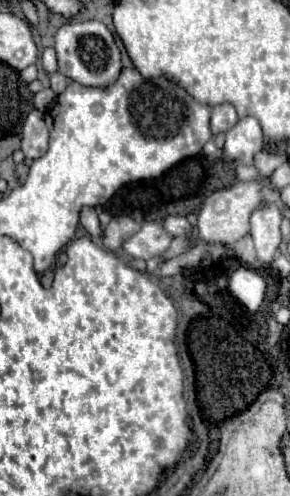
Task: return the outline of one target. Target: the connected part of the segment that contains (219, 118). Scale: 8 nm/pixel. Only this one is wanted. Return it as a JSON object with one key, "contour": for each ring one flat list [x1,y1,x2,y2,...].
{"contour":[[226,102,226,104,218,104,212,108,212,116,210,116,212,134,230,130,230,126,234,126,234,122,238,122,238,114,232,104]]}

